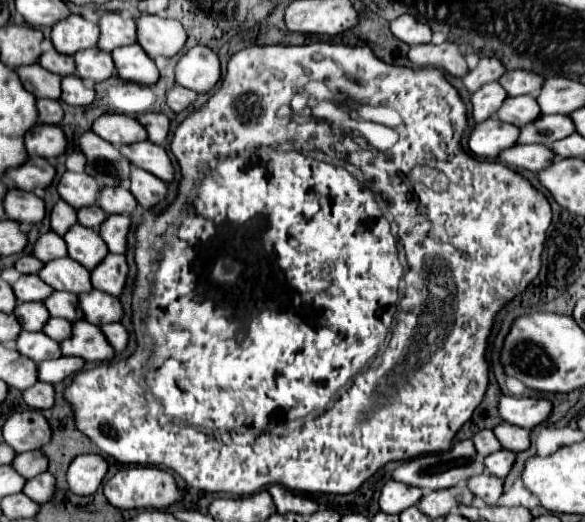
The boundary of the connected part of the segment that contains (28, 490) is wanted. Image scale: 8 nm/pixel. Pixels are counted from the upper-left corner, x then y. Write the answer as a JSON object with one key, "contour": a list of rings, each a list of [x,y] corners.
{"contour":[[[41,473],[41,475],[37,475],[37,477],[27,481],[23,493],[29,495],[33,501],[43,505],[43,503],[49,503],[53,499],[53,495],[55,495],[55,483],[57,481],[55,481],[55,477],[51,473]]]}

